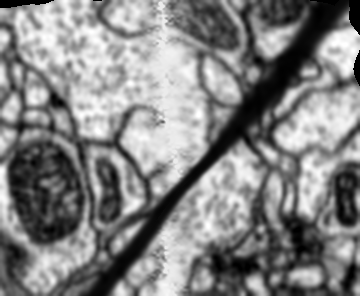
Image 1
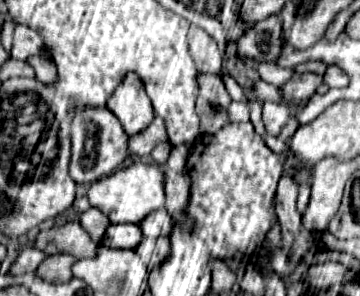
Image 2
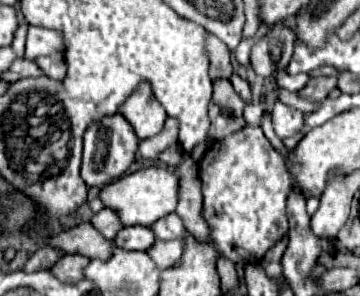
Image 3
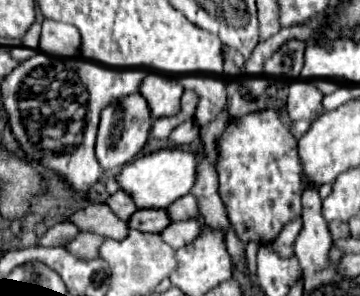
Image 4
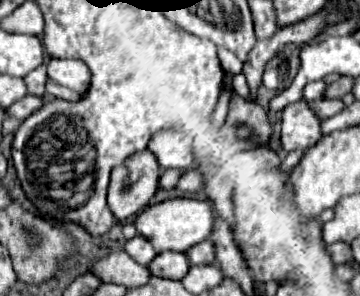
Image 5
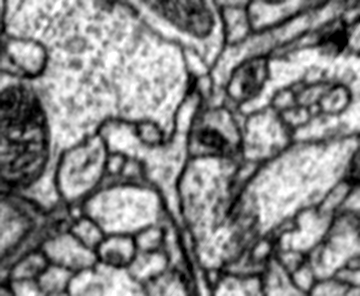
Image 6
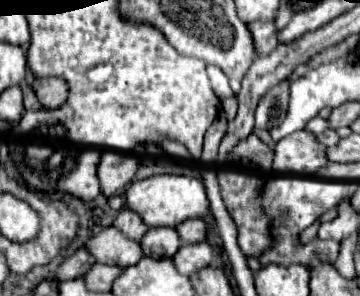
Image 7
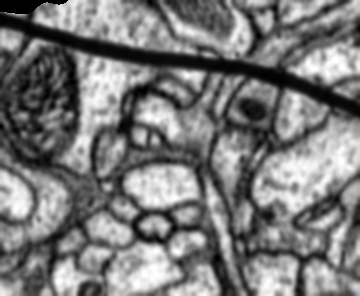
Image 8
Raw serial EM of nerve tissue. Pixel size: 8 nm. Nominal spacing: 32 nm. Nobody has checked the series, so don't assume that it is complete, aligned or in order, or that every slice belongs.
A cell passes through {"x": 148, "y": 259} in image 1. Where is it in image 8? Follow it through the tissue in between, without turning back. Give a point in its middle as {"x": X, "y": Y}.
{"x": 184, "y": 242}

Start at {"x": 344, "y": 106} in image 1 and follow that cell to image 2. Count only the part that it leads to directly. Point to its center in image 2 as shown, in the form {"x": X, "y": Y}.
{"x": 345, "y": 130}

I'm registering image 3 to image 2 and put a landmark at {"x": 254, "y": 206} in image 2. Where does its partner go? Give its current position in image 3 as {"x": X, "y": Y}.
{"x": 264, "y": 210}

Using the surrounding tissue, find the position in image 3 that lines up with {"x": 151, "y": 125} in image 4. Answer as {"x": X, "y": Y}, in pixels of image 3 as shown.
{"x": 136, "y": 147}

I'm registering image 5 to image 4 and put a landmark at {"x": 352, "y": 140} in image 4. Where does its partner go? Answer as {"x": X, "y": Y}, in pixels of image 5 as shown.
{"x": 349, "y": 163}

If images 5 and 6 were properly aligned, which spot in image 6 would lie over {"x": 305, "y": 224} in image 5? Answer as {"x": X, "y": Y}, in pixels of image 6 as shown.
{"x": 265, "y": 230}

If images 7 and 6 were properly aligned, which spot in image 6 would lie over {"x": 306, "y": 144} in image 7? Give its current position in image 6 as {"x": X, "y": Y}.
{"x": 278, "y": 121}

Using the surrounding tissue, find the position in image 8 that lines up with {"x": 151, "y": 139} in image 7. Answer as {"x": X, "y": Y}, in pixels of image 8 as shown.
{"x": 151, "y": 85}

